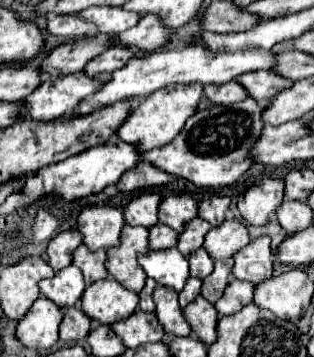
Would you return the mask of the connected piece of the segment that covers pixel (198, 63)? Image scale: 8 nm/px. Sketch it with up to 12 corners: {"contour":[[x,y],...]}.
{"contour":[[200,46],[126,62],[72,116],[172,84],[226,84],[270,70],[274,54]]}

